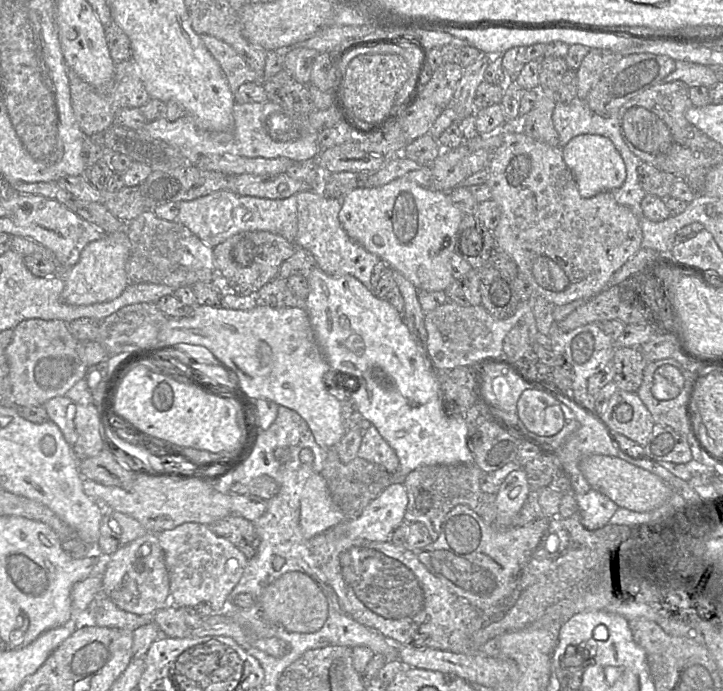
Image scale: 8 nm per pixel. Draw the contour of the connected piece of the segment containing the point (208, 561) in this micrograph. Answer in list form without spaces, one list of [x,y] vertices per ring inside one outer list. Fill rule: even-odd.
[[[183,523],[157,533],[164,553],[170,583],[170,602],[176,607],[208,604],[213,612],[227,608],[227,598],[243,576],[248,559],[230,541],[214,534],[206,525]]]

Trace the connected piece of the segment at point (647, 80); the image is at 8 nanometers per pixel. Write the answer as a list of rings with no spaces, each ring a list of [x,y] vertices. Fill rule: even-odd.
[[[635,53],[622,56],[601,75],[585,102],[594,113],[603,117],[610,117],[615,115],[629,100],[661,83],[675,68],[676,61],[665,55]]]

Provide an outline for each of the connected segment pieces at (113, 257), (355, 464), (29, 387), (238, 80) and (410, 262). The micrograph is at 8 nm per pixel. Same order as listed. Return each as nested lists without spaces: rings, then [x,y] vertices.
[[[126,231],[107,234],[90,242],[81,252],[79,261],[65,274],[62,301],[68,305],[91,305],[116,299],[128,286],[126,263],[131,255],[131,243]]]
[[[329,449],[328,456],[321,472],[330,494],[346,518],[356,518],[376,499],[388,486],[402,483],[401,468],[390,473],[382,466],[356,457],[348,463],[342,463],[334,449]]]
[[[34,318],[20,322],[13,329],[10,344],[4,349],[14,403],[18,406],[43,406],[54,397],[65,396],[83,379],[88,366],[76,351],[77,343],[68,323],[63,320]]]
[[[207,34],[200,37],[207,50],[219,63],[233,93],[246,82],[262,83],[262,75],[254,71],[230,45]]]
[[[399,178],[381,187],[363,187],[349,192],[342,199],[339,221],[352,240],[378,256],[392,270],[401,273],[417,290],[433,292],[444,291],[455,280],[450,258],[455,253],[462,215],[450,201],[448,193]]]

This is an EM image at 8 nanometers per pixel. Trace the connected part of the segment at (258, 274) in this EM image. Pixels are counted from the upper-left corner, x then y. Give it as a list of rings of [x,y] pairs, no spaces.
[[[241,232],[213,247],[214,269],[223,277],[225,290],[240,295],[255,295],[262,286],[277,277],[282,263],[297,248],[295,243],[271,232]]]

